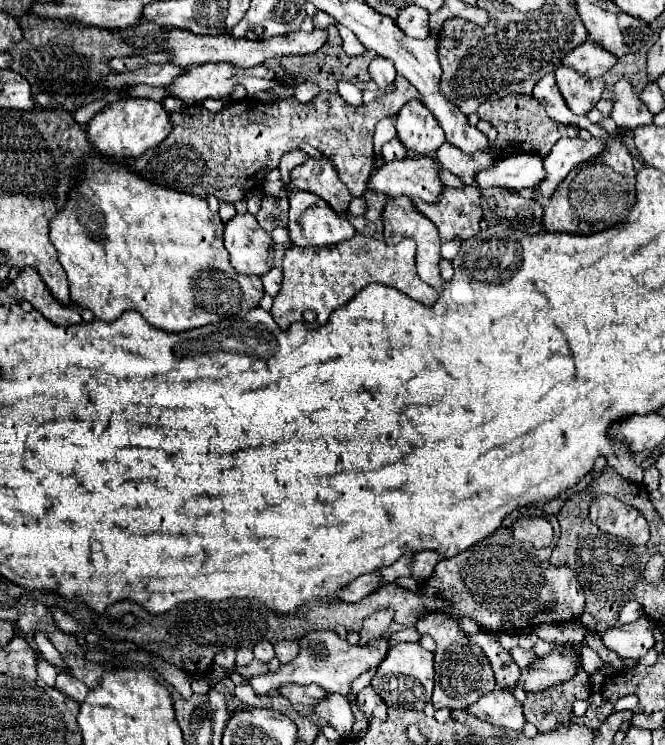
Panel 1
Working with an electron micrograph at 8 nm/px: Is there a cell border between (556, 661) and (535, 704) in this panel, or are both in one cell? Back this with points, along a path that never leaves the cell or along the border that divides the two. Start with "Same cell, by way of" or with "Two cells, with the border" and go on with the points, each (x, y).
Two cells, with the border (527, 692), (540, 692), (545, 688), (556, 686), (559, 684), (564, 684), (565, 682), (572, 680), (577, 675), (577, 672), (581, 669)

